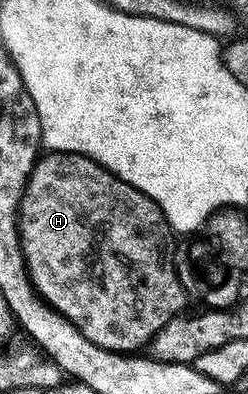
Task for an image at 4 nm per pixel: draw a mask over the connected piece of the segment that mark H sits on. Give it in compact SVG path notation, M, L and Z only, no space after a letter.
M44 152L36 160L33 171L27 180L27 186L19 204L18 222L19 242L23 248L27 274L30 275L35 289L51 308L55 309L69 323L73 323L73 327L77 327L77 331L81 331L81 335L85 335L85 339L89 339L89 343L114 353L134 354L136 351L142 350L139 349L142 345L143 348L150 346L151 341L157 335L157 331L161 331L161 327L165 327L165 323L169 323L169 319L178 317L184 312L183 304L189 300L189 294L184 289L183 284L180 283L179 276L175 274L173 240L171 241L173 230L170 223L165 219L161 207L157 207L157 203L153 203L153 199L149 199L149 195L137 191L137 187L125 183L93 159L76 153Z

